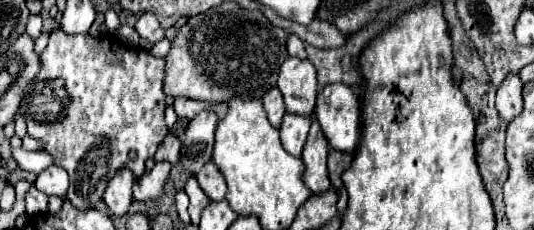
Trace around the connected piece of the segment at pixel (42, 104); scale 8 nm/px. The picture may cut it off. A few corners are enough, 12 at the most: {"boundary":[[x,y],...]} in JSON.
{"boundary":[[52,30],[18,112],[92,208],[168,134],[166,60]]}

